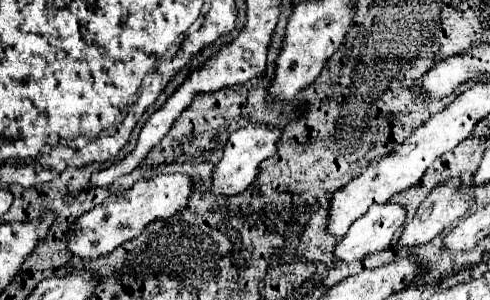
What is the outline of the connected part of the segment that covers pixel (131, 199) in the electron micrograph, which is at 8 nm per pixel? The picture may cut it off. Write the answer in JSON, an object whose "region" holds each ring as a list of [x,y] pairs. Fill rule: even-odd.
{"region":[[[180,173],[158,175],[158,177],[136,181],[130,189],[112,193],[110,197],[106,197],[104,203],[96,205],[88,213],[74,219],[74,223],[70,225],[70,231],[68,231],[66,249],[72,253],[72,257],[76,257],[80,261],[98,259],[98,257],[112,253],[124,241],[140,235],[140,231],[154,219],[168,219],[178,209],[182,209],[186,203],[186,197],[190,193],[190,187],[192,187],[192,181]]]}

